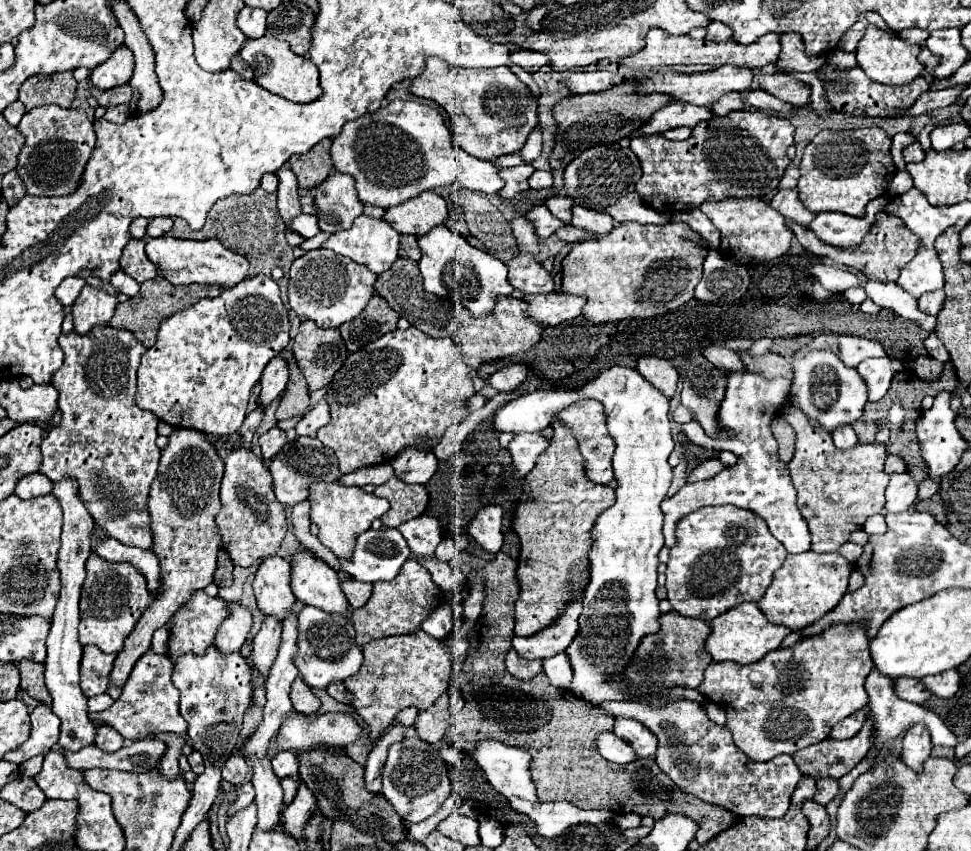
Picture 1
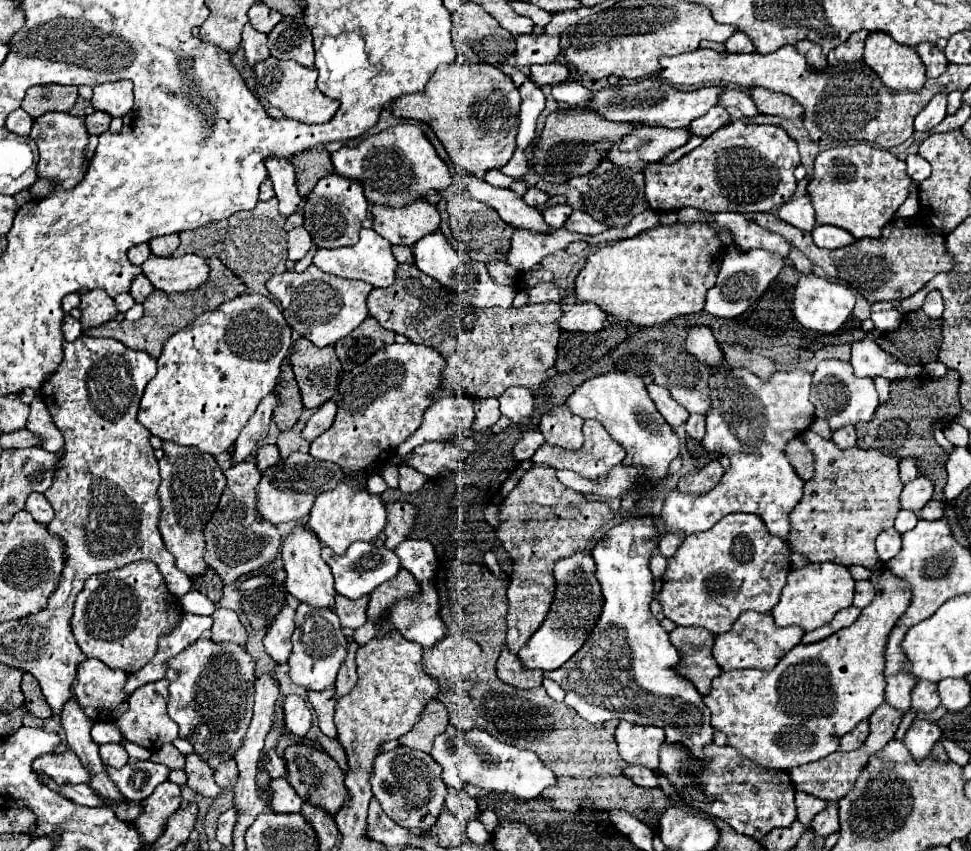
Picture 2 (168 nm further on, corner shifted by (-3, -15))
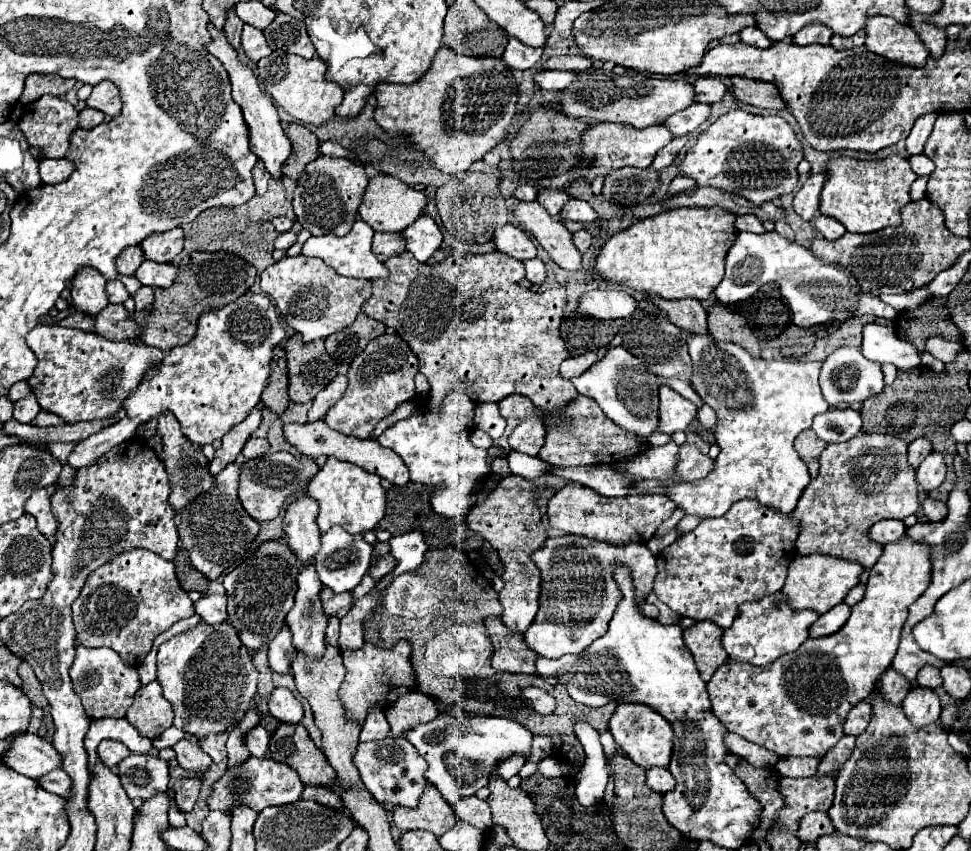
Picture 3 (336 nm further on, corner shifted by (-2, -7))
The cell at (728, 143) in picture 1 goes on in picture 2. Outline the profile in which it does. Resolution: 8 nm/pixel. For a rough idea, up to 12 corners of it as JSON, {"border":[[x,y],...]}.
{"border":[[734,120],[644,168],[654,212],[770,212],[798,144]]}

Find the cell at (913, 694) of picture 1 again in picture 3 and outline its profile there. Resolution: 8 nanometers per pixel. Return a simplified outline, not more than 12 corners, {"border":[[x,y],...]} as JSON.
{"border":[[925,666],[917,674],[917,686],[935,690],[941,686],[939,668]]}

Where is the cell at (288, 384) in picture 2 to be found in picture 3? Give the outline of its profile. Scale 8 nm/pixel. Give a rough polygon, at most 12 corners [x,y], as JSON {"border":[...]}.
{"border":[[277,346],[261,402],[275,414],[289,406],[285,352]]}

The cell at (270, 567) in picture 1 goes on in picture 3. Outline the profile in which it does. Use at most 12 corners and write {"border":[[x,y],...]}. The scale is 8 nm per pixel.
{"border":[[283,626],[267,646],[269,666],[289,672],[295,656],[291,630]]}

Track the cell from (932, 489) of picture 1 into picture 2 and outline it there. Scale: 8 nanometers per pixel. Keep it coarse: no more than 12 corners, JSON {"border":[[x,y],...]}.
{"border":[[930,500],[918,514],[922,520],[940,520],[944,504]]}

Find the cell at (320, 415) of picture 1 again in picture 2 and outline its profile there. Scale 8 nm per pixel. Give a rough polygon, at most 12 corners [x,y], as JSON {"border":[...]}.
{"border":[[326,402],[306,422],[302,436],[316,440],[332,426],[336,402]]}

